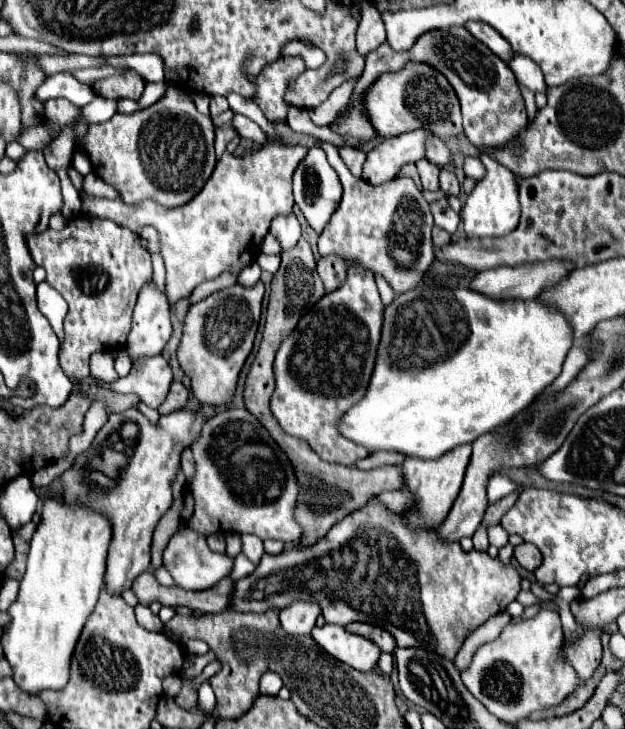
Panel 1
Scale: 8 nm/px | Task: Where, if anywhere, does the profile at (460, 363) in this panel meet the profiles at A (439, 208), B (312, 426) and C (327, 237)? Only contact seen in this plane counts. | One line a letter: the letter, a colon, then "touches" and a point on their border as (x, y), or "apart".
A: apart
B: touches (364, 392)
C: touches (410, 289)

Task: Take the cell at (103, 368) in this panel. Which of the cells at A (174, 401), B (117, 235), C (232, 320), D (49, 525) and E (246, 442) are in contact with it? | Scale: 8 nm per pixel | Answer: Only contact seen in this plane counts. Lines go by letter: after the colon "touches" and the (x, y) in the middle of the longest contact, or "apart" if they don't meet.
A: apart
B: touches (91, 355)
C: apart
D: apart
E: apart

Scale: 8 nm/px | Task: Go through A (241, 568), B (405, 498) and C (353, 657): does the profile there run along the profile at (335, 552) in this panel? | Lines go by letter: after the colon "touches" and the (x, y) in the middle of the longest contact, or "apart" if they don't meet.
A: touches (247, 575)
B: touches (387, 507)
C: touches (336, 624)

